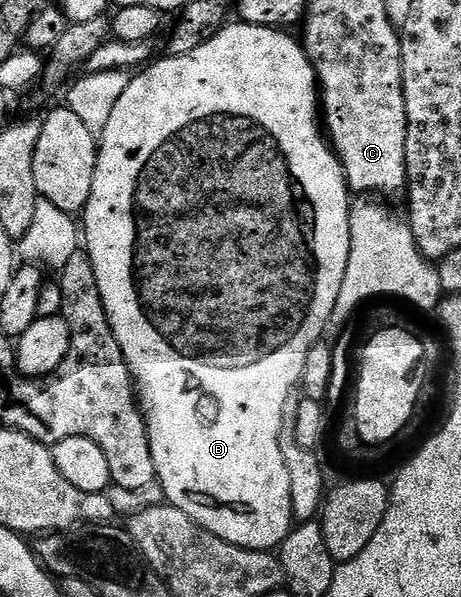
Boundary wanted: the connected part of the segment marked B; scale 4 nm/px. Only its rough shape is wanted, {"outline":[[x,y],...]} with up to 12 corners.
{"outline":[[302,42],[132,78],[81,215],[166,502],[293,529],[277,445],[353,203]]}

